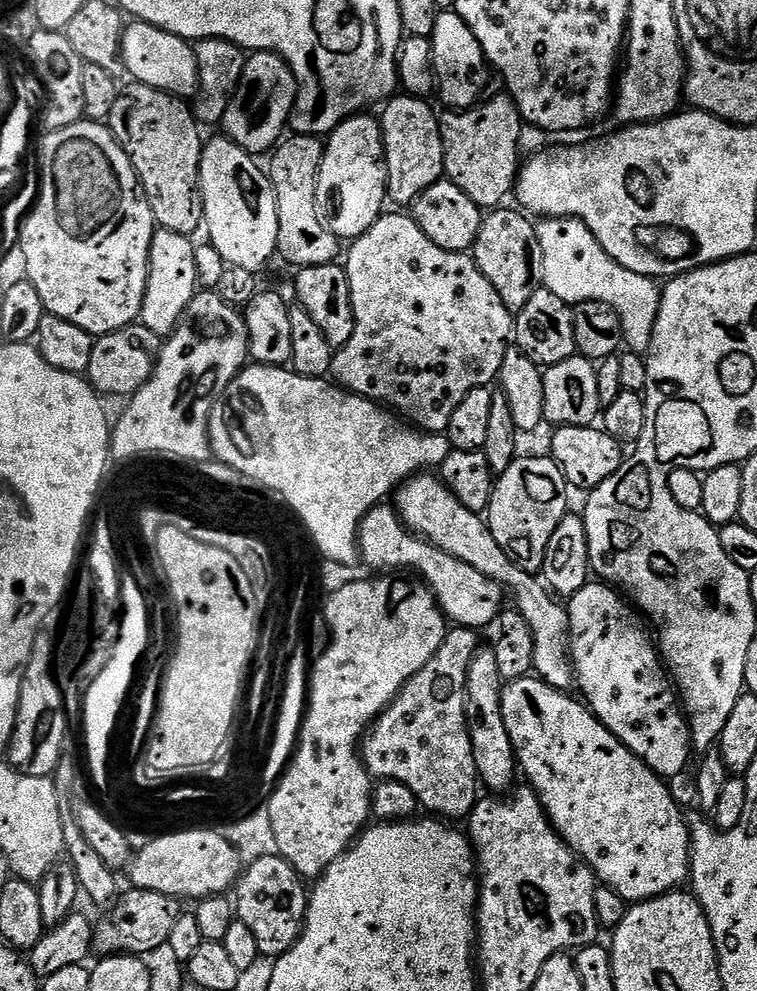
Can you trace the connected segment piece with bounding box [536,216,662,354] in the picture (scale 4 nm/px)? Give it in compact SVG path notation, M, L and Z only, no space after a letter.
M550 216L536 224L536 233L542 246L543 287L548 288L550 294L558 294L562 302L573 306L587 300L614 306L618 318L622 318L627 351L647 353L658 316L661 285L651 276L634 274L634 270L618 266L618 262L614 262L614 258L610 258L610 254L602 250L598 238L594 238L594 234L586 230L581 220Z

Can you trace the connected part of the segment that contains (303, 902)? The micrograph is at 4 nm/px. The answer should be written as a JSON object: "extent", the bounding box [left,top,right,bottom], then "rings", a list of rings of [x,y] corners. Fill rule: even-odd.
{"extent":[234,854,310,958],"rings":[[[278,854],[260,857],[241,871],[234,885],[236,919],[240,920],[242,926],[246,926],[254,934],[255,940],[258,941],[261,957],[279,958],[286,955],[304,933],[304,919],[308,913],[308,897],[310,895],[309,889],[307,887],[304,889],[304,884],[305,881],[294,870],[294,866],[290,866],[290,862],[286,862]]]}

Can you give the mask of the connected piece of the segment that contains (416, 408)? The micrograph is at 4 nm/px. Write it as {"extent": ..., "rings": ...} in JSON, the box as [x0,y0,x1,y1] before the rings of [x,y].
{"extent":[331,214,514,433],"rings":[[[385,214],[380,216],[378,222],[374,222],[374,226],[370,226],[370,230],[366,234],[351,241],[349,248],[352,249],[348,252],[346,271],[350,282],[350,302],[356,321],[354,322],[354,334],[350,334],[350,342],[346,342],[346,346],[339,348],[333,355],[331,379],[339,387],[399,414],[405,421],[411,422],[425,432],[447,433],[450,417],[454,415],[454,410],[458,410],[458,402],[462,402],[462,398],[466,398],[466,394],[470,394],[470,390],[487,388],[499,377],[502,358],[508,353],[510,341],[514,336],[513,313],[508,311],[502,298],[498,298],[498,290],[494,290],[494,286],[490,286],[490,282],[486,282],[482,270],[478,270],[475,259],[469,253],[451,252],[442,250],[442,246],[434,246],[434,242],[430,242],[430,238],[426,238],[426,234],[422,234],[420,227],[412,221],[411,215]]]}

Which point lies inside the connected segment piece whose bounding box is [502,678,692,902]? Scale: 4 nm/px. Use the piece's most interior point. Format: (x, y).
(614, 811)

